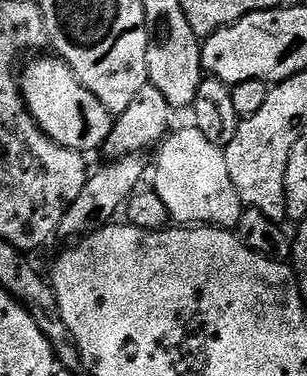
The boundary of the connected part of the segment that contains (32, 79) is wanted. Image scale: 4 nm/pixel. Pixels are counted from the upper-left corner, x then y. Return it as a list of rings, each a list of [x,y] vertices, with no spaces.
[[[51,57],[40,58],[25,74],[23,71],[22,89],[28,110],[42,132],[46,132],[46,136],[50,136],[50,140],[54,140],[59,146],[81,152],[99,151],[112,131],[112,111],[104,107],[102,100],[98,100],[94,92],[86,89],[63,58]]]

